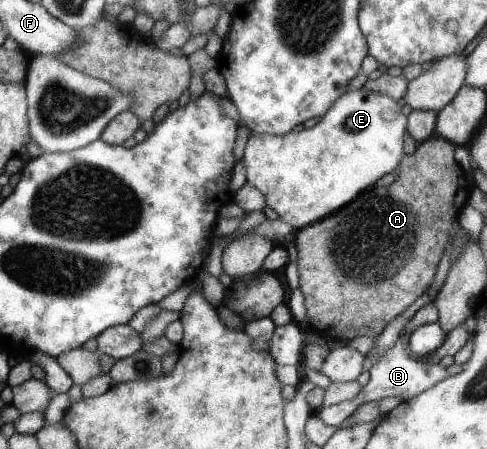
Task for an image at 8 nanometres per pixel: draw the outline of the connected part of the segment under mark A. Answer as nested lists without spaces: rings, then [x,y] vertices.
[[[437,134],[418,143],[415,152],[405,155],[399,174],[388,186],[374,187],[360,194],[335,214],[317,221],[295,233],[300,288],[310,327],[331,341],[351,340],[356,336],[377,338],[383,329],[413,304],[429,286],[435,268],[443,256],[449,222],[459,216],[459,210],[469,196],[469,184],[463,168],[455,162],[455,143]]]

